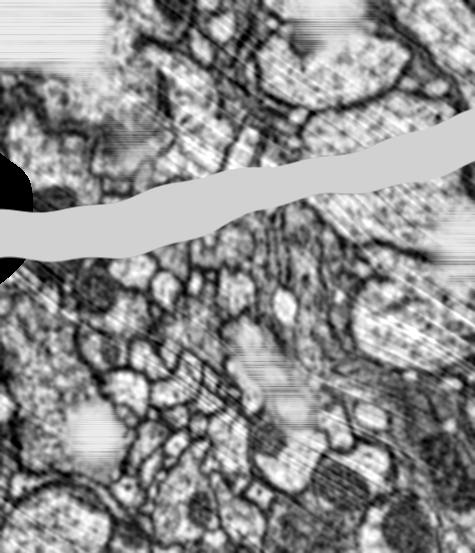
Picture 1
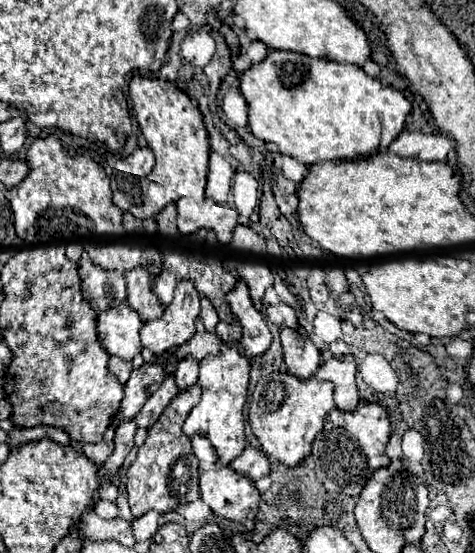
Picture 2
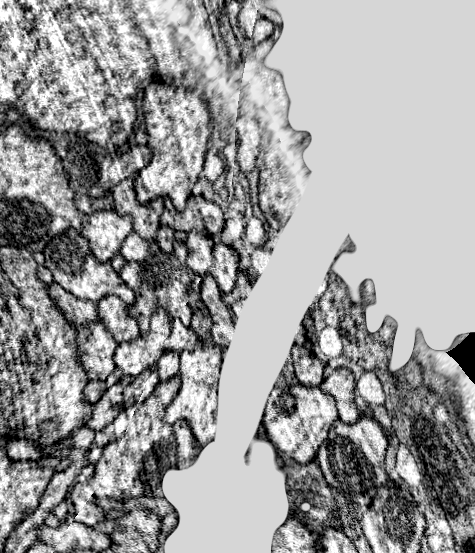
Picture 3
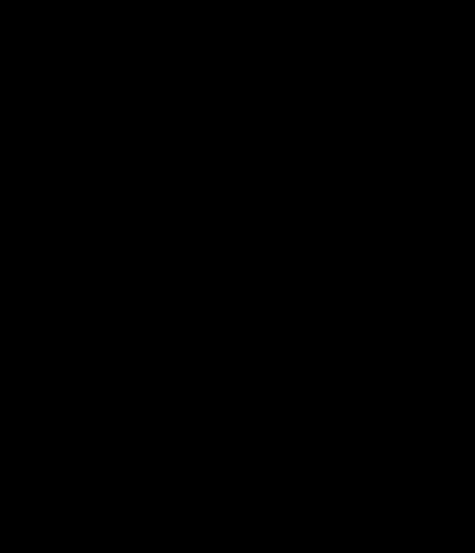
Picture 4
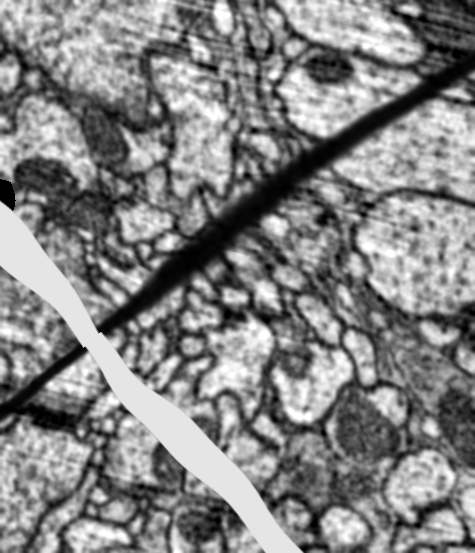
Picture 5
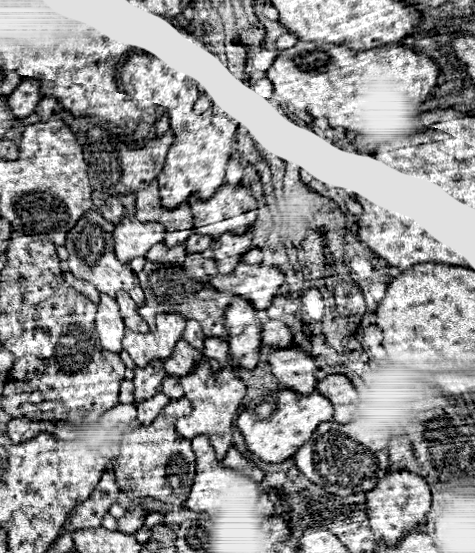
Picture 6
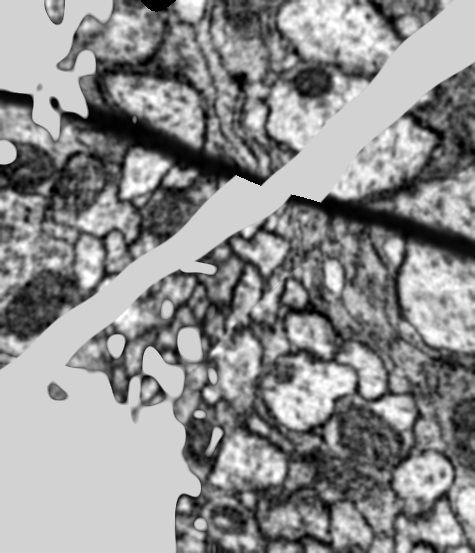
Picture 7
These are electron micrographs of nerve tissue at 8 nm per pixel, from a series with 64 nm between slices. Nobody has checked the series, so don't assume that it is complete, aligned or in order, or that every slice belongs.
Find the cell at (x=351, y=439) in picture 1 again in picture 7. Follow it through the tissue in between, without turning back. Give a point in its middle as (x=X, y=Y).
(x=354, y=354)

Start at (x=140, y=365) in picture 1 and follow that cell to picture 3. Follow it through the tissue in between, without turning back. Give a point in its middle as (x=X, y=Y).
(x=114, y=314)

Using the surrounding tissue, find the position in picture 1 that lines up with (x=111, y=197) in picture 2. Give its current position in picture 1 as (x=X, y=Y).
(x=91, y=163)

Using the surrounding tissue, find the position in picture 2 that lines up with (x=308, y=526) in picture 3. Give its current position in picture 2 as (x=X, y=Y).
(x=295, y=529)

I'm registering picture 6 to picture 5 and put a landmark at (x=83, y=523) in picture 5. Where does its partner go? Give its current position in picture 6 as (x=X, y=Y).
(x=96, y=536)

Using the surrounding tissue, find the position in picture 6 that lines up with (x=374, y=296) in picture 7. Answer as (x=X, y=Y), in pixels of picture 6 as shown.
(x=356, y=327)

